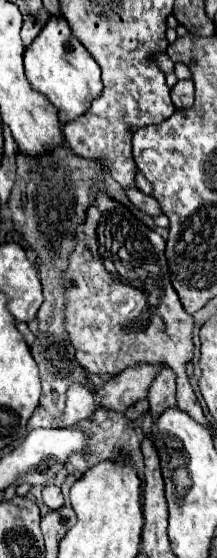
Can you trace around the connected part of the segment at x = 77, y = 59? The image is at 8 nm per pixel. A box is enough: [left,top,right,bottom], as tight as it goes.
[24,16,104,124]

